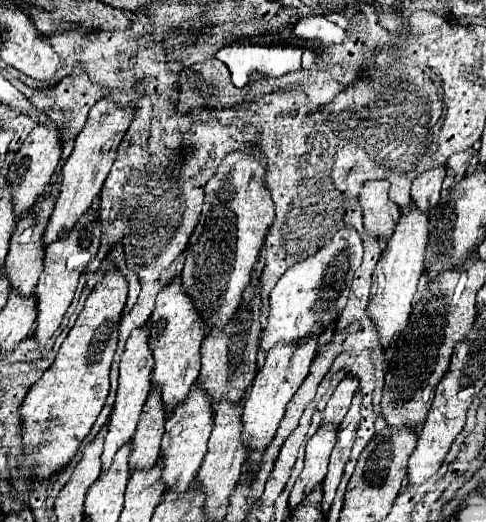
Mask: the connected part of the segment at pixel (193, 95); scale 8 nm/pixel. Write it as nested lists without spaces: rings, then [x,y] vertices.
[[[219,62],[195,64],[179,74],[179,108],[191,110],[205,106],[211,110],[233,108],[243,102],[249,86],[235,88],[229,68]]]

